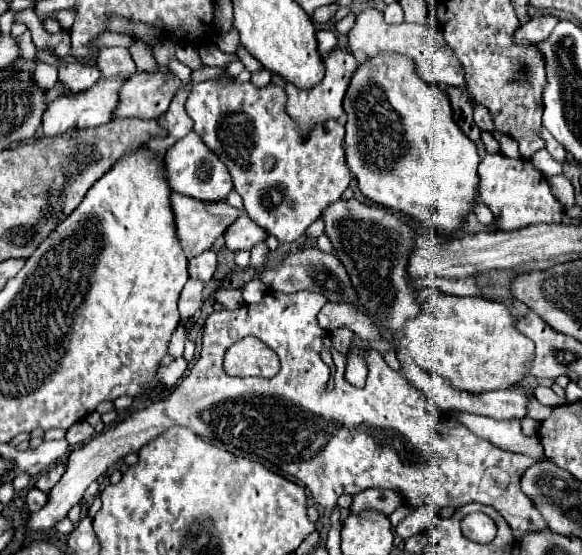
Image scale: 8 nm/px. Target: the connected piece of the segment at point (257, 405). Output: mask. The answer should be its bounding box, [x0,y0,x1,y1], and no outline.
[26,289,546,539]

